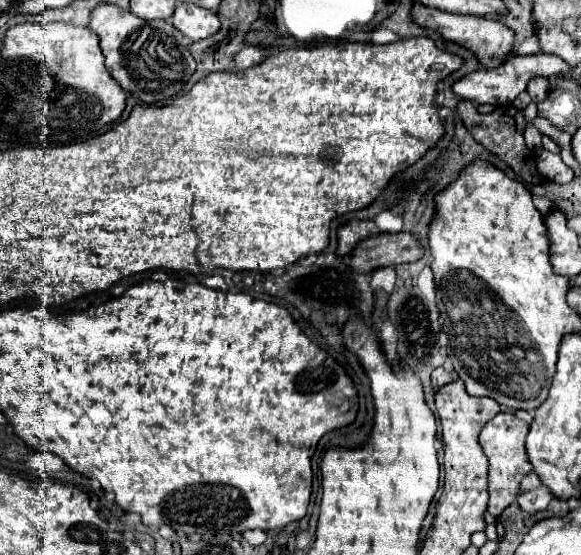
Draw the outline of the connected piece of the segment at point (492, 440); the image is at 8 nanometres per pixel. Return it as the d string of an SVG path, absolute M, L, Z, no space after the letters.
M501 411L497 417L493 417L481 431L481 447L489 459L489 513L493 517L499 517L503 509L514 503L527 513L537 513L546 509L553 494L547 487L542 486L535 491L521 492L519 483L521 479L531 473L531 463L527 463L525 453L525 437L527 437L527 425L519 421L513 413Z

